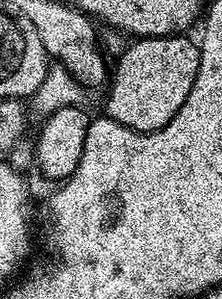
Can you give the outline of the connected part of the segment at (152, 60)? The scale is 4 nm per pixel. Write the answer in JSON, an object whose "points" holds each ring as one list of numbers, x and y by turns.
{"points":[[186,35,145,36,137,38,115,63,106,99,107,116,138,132,154,132,168,124,189,96,200,68,199,46]]}

